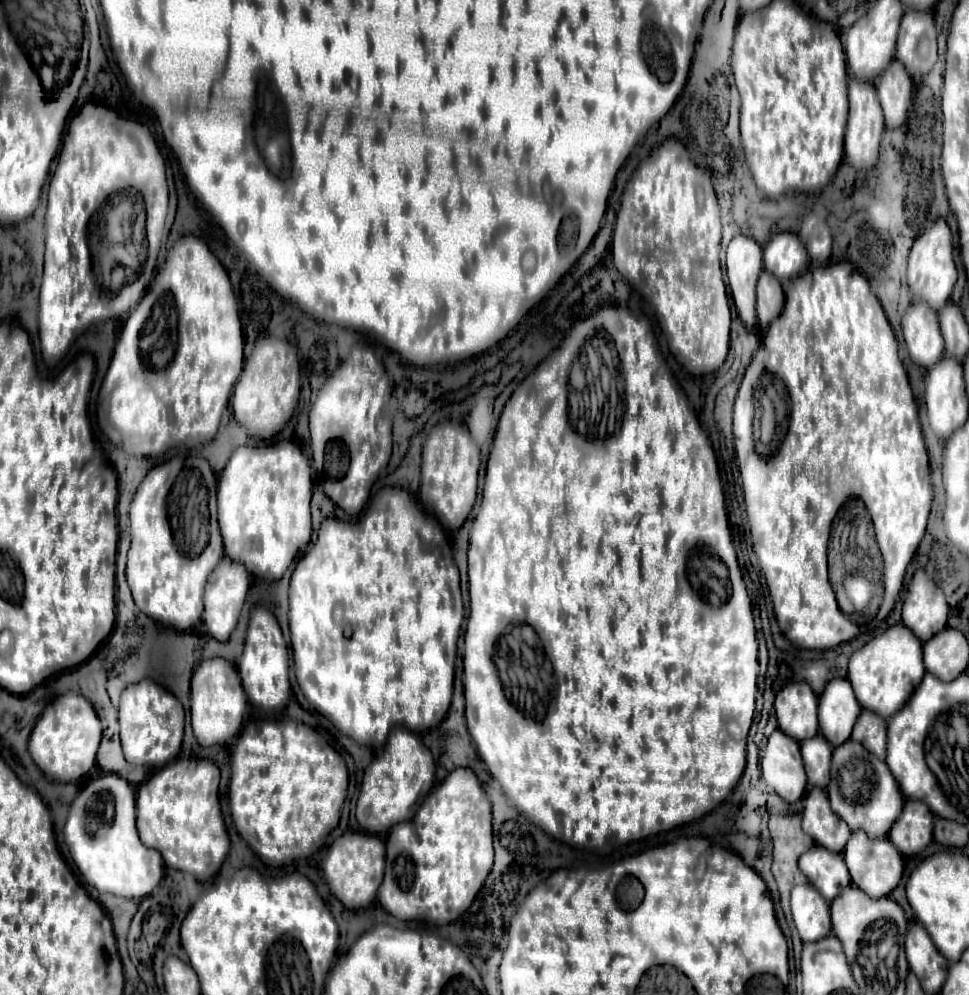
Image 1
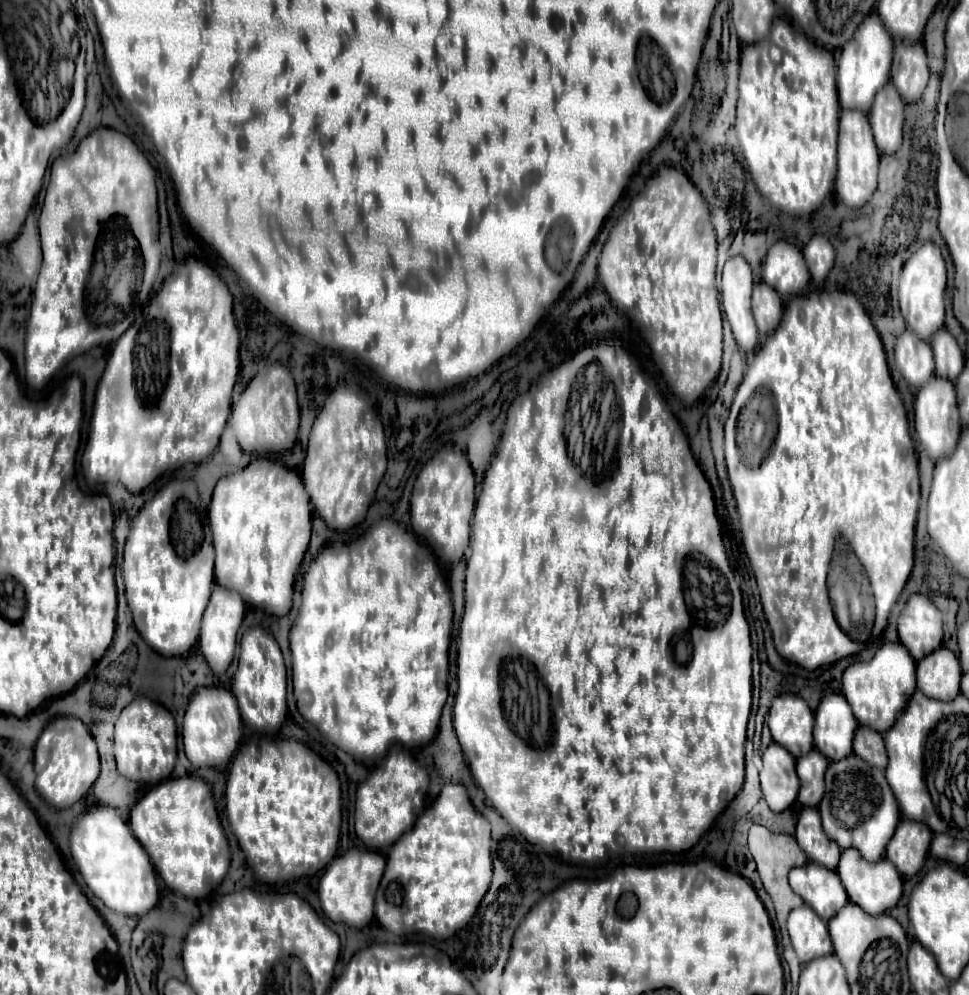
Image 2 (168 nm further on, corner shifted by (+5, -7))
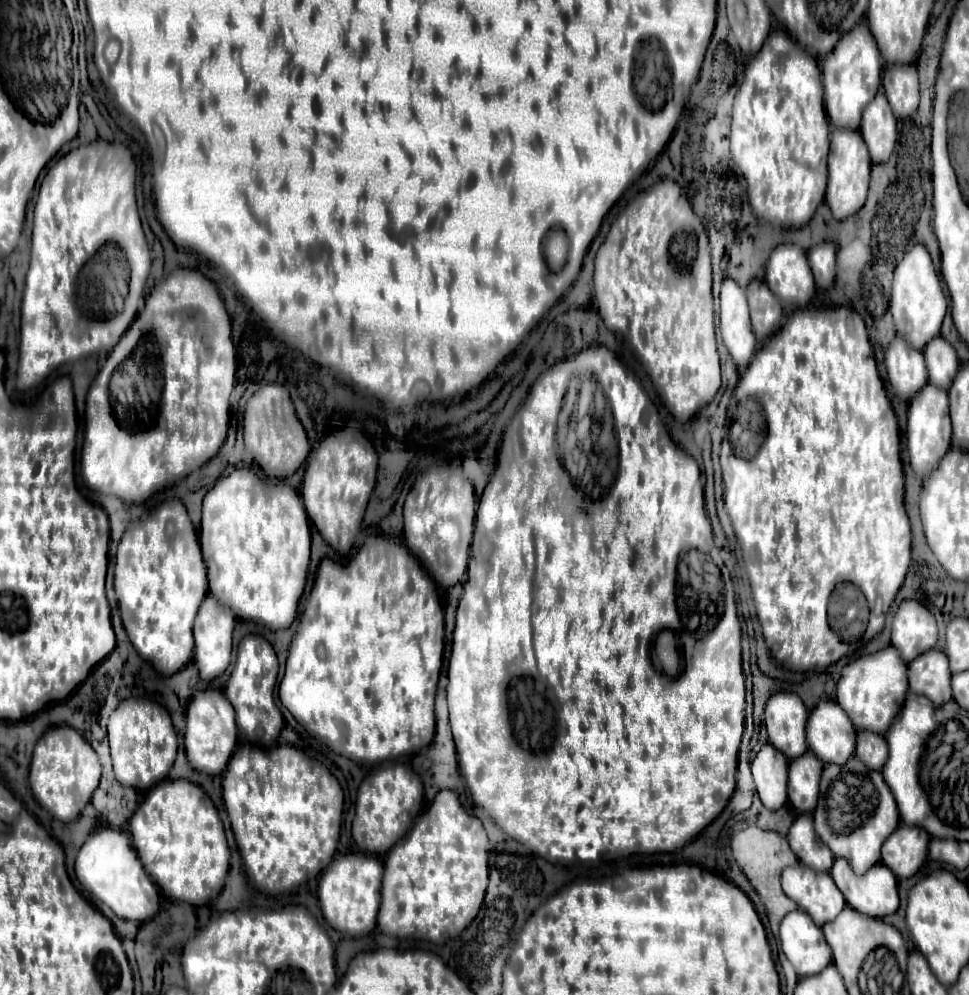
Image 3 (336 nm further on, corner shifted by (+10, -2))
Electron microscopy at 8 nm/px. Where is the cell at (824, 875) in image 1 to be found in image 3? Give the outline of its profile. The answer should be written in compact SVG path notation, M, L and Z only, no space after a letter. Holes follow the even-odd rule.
M794 865L782 871L782 891L820 927L834 921L846 907L846 901L836 889L832 877L808 869L806 865Z

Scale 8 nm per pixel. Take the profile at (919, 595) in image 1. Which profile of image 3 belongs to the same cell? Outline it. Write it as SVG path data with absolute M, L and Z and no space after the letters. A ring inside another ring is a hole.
M902 601L892 621L892 647L900 651L906 663L932 651L938 641L934 615L918 601Z

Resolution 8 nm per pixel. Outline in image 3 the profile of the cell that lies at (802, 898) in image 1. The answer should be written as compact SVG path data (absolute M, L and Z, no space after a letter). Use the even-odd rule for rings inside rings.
M800 909L788 913L788 917L784 917L784 921L780 923L780 944L784 955L788 957L788 961L796 969L798 977L816 975L832 963L832 949L824 941L822 929L818 925L814 925L814 921L808 917L808 913L804 913Z

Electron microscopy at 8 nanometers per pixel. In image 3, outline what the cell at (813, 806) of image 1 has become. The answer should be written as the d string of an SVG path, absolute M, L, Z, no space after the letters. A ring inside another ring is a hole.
M810 813L798 815L794 825L790 827L788 843L802 865L808 865L810 869L816 869L816 871L830 871L834 863L834 855L820 841L820 837L816 837Z

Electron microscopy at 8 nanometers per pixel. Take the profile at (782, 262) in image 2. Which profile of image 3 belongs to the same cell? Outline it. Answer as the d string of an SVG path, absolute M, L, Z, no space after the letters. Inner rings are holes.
M778 245L766 265L766 283L784 305L808 307L816 285L806 251L798 245Z

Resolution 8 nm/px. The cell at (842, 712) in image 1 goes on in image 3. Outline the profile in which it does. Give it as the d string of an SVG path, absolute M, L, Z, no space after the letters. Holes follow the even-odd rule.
M820 701L808 719L808 749L822 763L844 765L856 749L856 729L836 701Z

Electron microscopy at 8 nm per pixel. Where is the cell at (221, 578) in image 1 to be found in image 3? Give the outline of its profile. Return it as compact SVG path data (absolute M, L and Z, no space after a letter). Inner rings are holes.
M206 595L194 623L194 665L198 665L200 677L204 681L220 677L230 665L232 631L232 611L216 605L216 599L212 595Z

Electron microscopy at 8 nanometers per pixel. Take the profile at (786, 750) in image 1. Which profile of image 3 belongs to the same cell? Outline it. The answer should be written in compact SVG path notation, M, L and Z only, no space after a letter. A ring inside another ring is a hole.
M768 743L754 757L750 769L752 769L758 797L764 803L764 807L768 807L770 811L784 807L786 805L788 759Z

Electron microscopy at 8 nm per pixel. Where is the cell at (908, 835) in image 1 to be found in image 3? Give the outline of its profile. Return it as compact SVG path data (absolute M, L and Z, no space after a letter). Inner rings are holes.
M900 825L882 845L882 865L892 869L898 879L918 873L928 853L930 835L920 827Z

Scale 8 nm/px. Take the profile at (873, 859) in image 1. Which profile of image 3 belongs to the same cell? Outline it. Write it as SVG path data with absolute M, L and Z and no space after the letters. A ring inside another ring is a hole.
M836 859L832 865L832 879L836 883L836 887L840 889L840 893L844 895L846 903L856 909L862 915L868 917L886 917L892 915L898 907L900 907L900 899L898 899L898 883L894 873L886 867L886 865L874 865L864 877L856 877L856 873L852 873L852 867L848 865L848 861L844 859Z

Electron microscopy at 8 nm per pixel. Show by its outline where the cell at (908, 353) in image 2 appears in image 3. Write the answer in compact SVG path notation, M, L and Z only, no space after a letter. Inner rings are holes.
M896 337L886 351L886 371L896 397L906 401L910 401L928 383L924 353L912 349L902 337Z

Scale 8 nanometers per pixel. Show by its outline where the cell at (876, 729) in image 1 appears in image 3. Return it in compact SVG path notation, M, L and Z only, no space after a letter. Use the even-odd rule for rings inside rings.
M858 731L856 757L860 757L860 761L864 761L864 765L868 765L868 769L880 771L884 767L886 757L888 757L886 739L882 735L876 735L876 733Z

